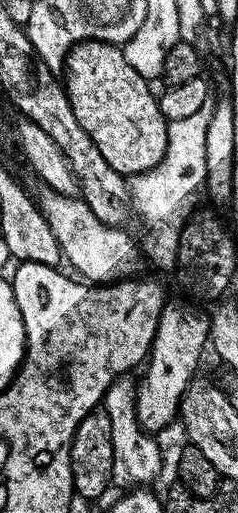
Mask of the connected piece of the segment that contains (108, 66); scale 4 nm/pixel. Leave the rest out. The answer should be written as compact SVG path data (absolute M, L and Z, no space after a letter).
M83 41L73 46L66 59L66 77L65 90L73 115L113 171L134 175L157 167L165 155L169 123L161 115L156 94L147 86L148 78L129 67L120 46L107 41Z

